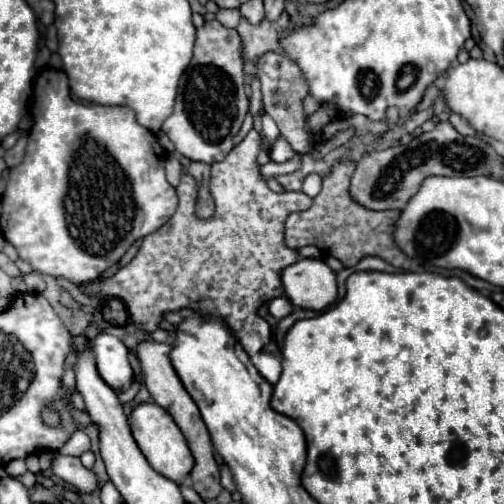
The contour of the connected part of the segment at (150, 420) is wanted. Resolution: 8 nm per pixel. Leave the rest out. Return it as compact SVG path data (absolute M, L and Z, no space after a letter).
M147 401L147 403L141 403L137 405L133 411L131 411L131 417L129 417L129 423L131 423L131 433L133 433L133 439L137 441L141 453L145 455L145 459L149 461L149 465L161 473L163 477L175 481L175 483L181 483L181 479L193 469L193 455L187 447L187 441L183 437L183 433L179 431L179 427L175 425L173 417L157 403L153 401Z

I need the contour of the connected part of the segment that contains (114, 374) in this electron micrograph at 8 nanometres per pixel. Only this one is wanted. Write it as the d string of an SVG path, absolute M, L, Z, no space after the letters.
M101 333L91 341L91 345L97 357L97 371L103 381L113 389L129 387L133 379L133 369L127 359L129 349L123 345L123 341L115 335Z

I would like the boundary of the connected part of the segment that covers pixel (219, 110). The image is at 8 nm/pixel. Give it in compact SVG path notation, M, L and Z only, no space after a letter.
M217 19L205 21L205 25L197 29L193 59L181 77L175 111L165 119L161 129L181 155L211 165L233 149L233 137L247 115L247 107L241 39L235 29L221 25Z

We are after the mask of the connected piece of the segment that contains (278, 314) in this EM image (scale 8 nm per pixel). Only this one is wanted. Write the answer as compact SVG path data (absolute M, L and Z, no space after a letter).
M277 297L277 299L269 301L269 313L275 319L285 319L291 311L293 311L293 305L291 305L291 301L287 297Z

